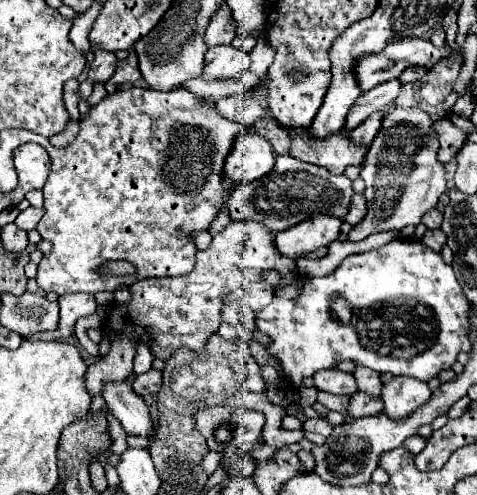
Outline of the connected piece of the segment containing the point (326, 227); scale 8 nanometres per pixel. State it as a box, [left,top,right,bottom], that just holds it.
[275,216,343,260]

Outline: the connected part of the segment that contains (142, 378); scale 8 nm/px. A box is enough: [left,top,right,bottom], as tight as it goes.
[133,370,161,396]

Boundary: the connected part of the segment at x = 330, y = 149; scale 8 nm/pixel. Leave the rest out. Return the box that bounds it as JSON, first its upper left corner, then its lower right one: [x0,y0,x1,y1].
[289,132,367,174]

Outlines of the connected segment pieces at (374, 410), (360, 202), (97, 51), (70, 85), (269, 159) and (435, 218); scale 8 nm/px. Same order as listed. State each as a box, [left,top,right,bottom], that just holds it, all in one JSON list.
[[347,392,383,418],[347,194,367,226],[89,46,117,82],[65,80,79,120],[225,132,275,186],[421,208,443,230]]

